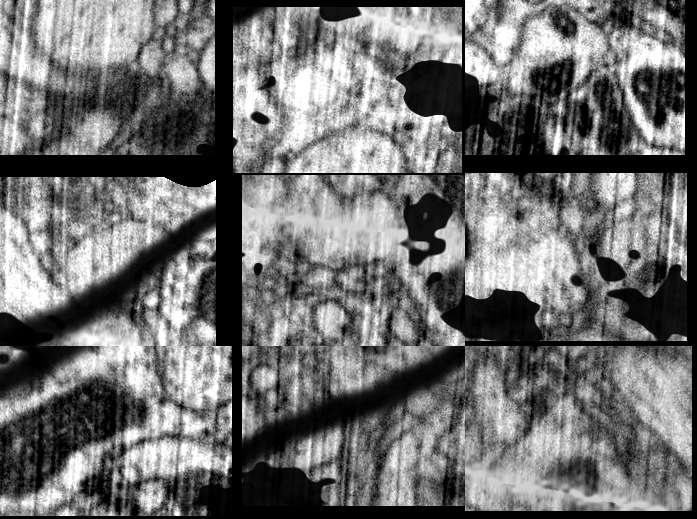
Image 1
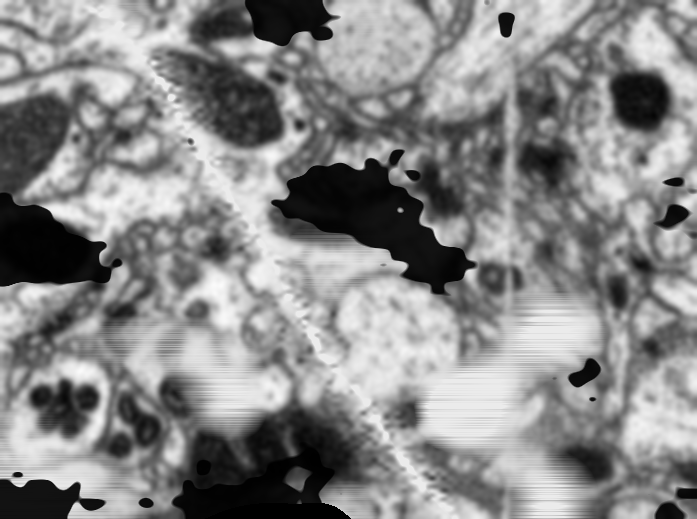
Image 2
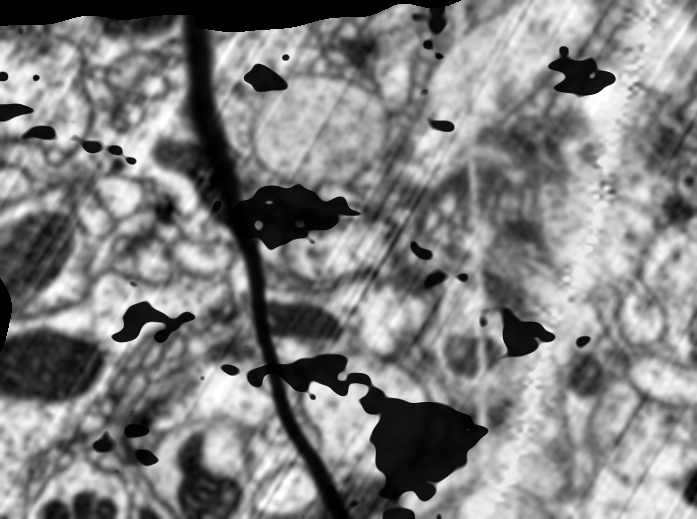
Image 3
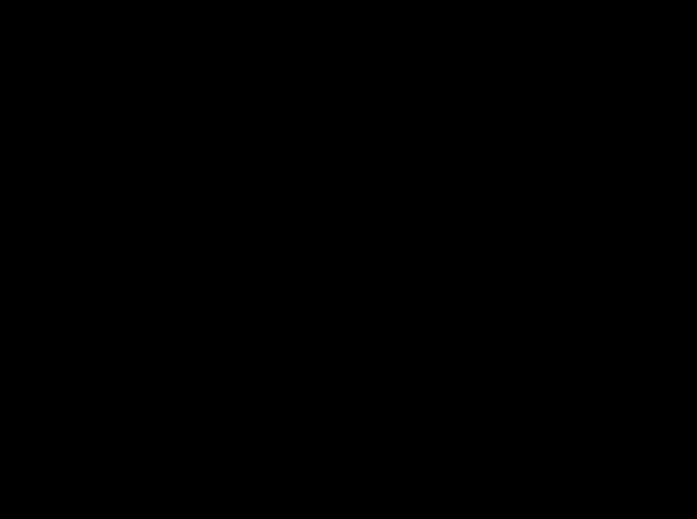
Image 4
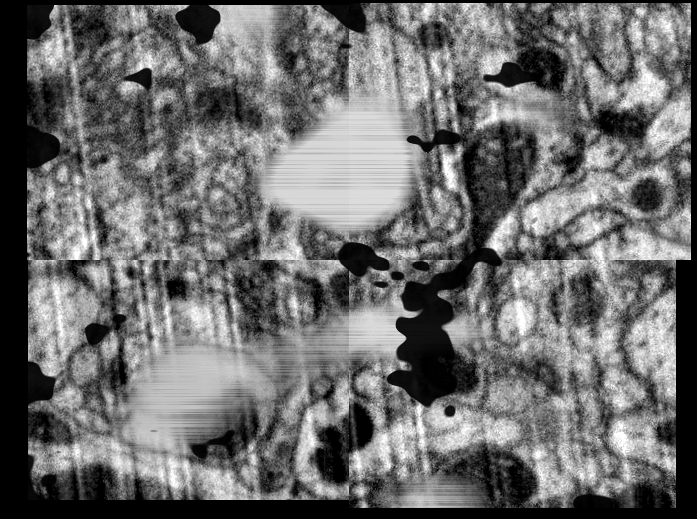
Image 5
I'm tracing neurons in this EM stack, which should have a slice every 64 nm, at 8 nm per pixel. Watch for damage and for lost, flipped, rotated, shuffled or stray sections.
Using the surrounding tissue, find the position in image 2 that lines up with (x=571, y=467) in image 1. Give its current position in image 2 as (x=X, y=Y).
(x=636, y=77)

